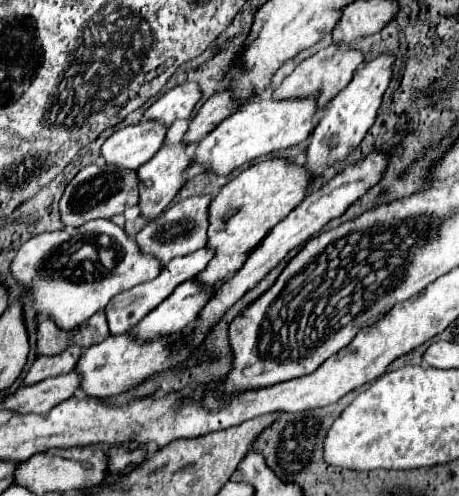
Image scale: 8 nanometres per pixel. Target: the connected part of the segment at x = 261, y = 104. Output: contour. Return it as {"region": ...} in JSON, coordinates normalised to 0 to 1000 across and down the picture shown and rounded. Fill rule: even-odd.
{"region":[[[571,196],[549,208],[536,208],[431,288],[427,308],[418,317],[418,333],[431,333],[444,349],[492,357],[510,341],[527,337],[532,329],[553,325],[558,317],[584,313],[606,300],[627,300],[662,284],[684,256],[684,228],[688,228],[684,200],[601,204],[588,196]]]}

